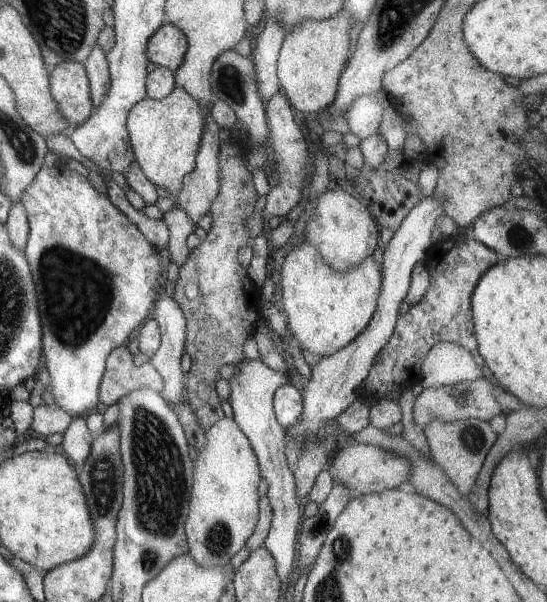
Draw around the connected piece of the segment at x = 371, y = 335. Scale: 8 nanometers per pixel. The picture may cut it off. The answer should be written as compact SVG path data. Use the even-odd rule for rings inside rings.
M434 193L430 196L421 197L418 204L409 210L402 219L400 226L393 231L387 245L384 247L382 255L382 286L380 294L376 298L376 310L372 314L370 322L366 328L340 350L330 356L322 357L311 369L310 380L304 381L301 391L302 412L298 416L298 422L288 426L285 433L302 444L304 432L314 432L322 426L326 426L333 418L336 418L347 406L350 406L356 398L356 390L360 382L366 378L374 358L386 341L390 338L395 327L395 320L398 318L398 306L410 288L410 277L413 267L418 260L423 260L430 238L432 238L432 228L435 227L436 218L442 214L442 202L434 198Z

